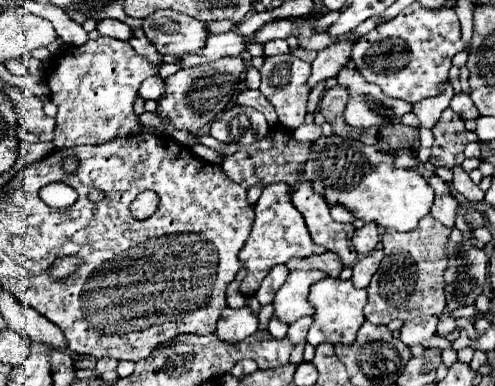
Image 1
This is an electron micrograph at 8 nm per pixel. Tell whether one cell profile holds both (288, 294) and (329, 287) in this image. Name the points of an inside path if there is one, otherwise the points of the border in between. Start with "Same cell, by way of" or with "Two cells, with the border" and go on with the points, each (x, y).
Two cells, with the border (312, 317), (314, 307), (308, 302), (309, 289), (314, 282), (319, 282), (328, 277)

